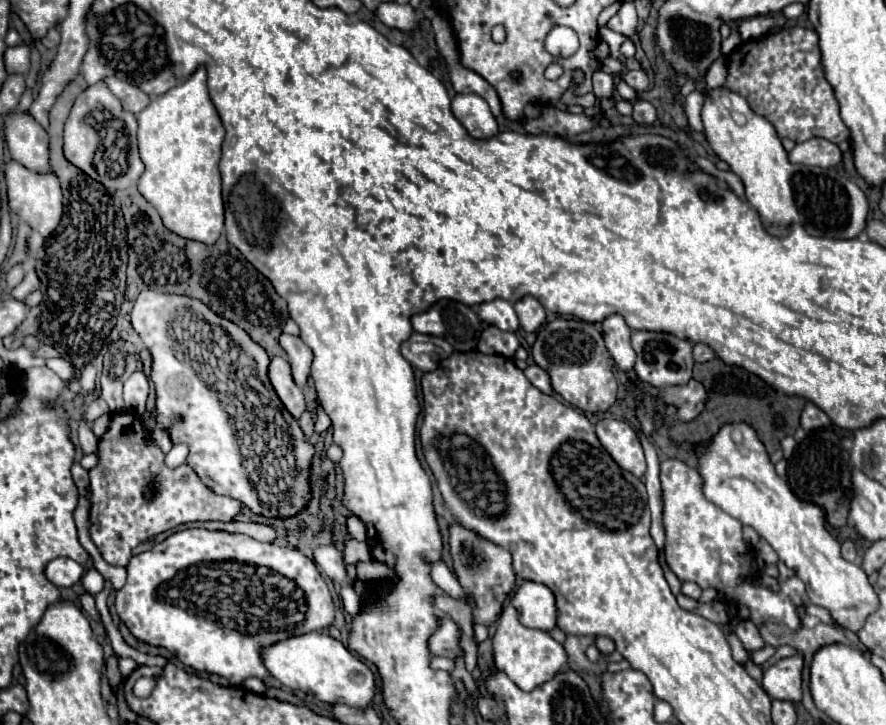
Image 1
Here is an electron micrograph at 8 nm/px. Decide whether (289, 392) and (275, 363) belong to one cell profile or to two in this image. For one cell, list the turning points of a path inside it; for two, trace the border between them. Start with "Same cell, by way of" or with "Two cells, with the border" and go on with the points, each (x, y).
Same cell, by way of (280, 379)

